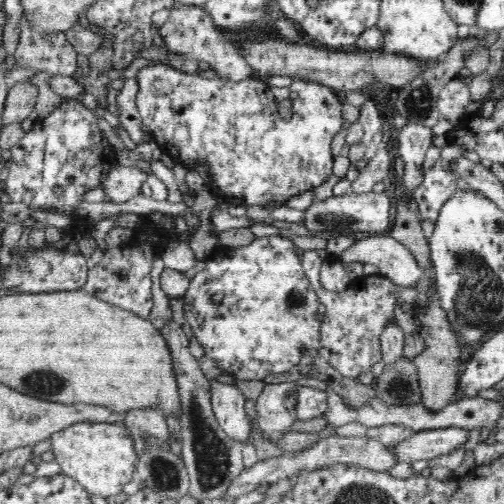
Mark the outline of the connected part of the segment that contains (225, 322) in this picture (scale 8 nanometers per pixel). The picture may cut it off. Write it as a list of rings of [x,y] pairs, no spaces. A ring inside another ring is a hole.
[[[277,234],[272,238],[258,237],[249,245],[238,248],[221,248],[216,254],[205,260],[206,266],[198,272],[189,282],[189,287],[184,294],[184,316],[186,322],[190,324],[193,336],[196,336],[198,342],[204,347],[204,355],[212,358],[221,368],[222,373],[228,373],[239,380],[263,381],[269,374],[278,374],[279,372],[288,372],[304,358],[304,354],[308,356],[316,356],[320,348],[320,328],[321,322],[318,321],[318,306],[320,301],[316,291],[310,285],[310,281],[304,272],[302,266],[303,250],[298,248],[290,238]]]

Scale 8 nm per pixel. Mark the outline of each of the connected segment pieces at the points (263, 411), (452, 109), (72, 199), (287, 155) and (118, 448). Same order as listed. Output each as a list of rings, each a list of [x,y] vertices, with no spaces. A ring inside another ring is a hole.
[[[290,382],[266,383],[256,401],[260,431],[268,433],[276,445],[297,420],[294,387]]]
[[[458,78],[450,80],[440,90],[437,101],[442,118],[450,120],[452,124],[456,124],[460,118],[466,116],[466,106],[471,102],[468,85]]]
[[[64,98],[62,103],[46,118],[36,120],[31,129],[20,138],[20,142],[16,146],[9,148],[9,150],[13,163],[10,164],[4,191],[10,195],[11,203],[34,205],[37,208],[45,206],[56,207],[55,212],[79,219],[79,226],[81,227],[88,222],[74,212],[75,207],[80,202],[84,202],[82,196],[86,191],[98,184],[104,186],[109,172],[117,164],[115,148],[110,145],[107,136],[98,127],[98,118],[94,114],[94,110],[84,107],[78,99],[74,98]],[[58,186],[62,188],[62,194],[56,196],[54,188],[58,188]]]
[[[154,64],[154,66],[146,66],[142,68],[136,76],[138,83],[138,92],[135,98],[137,109],[139,110],[142,122],[146,130],[152,135],[155,143],[158,143],[161,152],[164,152],[172,157],[175,163],[182,164],[188,170],[195,170],[196,163],[206,163],[210,167],[210,182],[208,185],[216,196],[217,200],[228,202],[228,205],[244,206],[244,207],[258,207],[266,212],[272,208],[286,205],[287,200],[291,196],[296,196],[305,190],[313,190],[326,181],[332,175],[332,163],[334,156],[330,149],[332,138],[342,128],[345,118],[341,113],[341,95],[335,90],[322,84],[315,82],[308,82],[302,79],[292,82],[289,86],[289,98],[292,102],[292,117],[290,120],[285,121],[277,115],[276,100],[270,91],[268,84],[264,80],[246,79],[240,82],[234,82],[230,79],[224,80],[218,78],[201,78],[197,74],[186,74],[175,70],[169,65]]]
[[[78,422],[60,430],[49,437],[52,441],[50,450],[55,461],[62,469],[61,473],[76,480],[90,494],[98,494],[105,499],[112,499],[116,494],[122,492],[122,486],[135,479],[135,470],[138,455],[135,451],[134,438],[127,427],[108,422]]]

